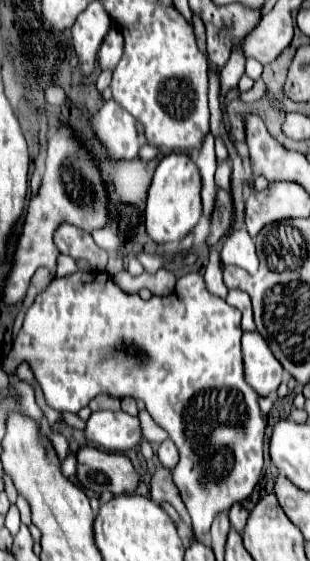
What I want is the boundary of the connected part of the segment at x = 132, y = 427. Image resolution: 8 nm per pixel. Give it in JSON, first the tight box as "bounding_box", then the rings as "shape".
{"bounding_box":[85,411,143,451],"shape":[[[95,411],[95,413],[91,413],[87,427],[85,427],[85,437],[89,441],[101,445],[107,451],[129,451],[129,449],[139,447],[139,443],[143,441],[139,417],[131,417],[125,411]]]}

